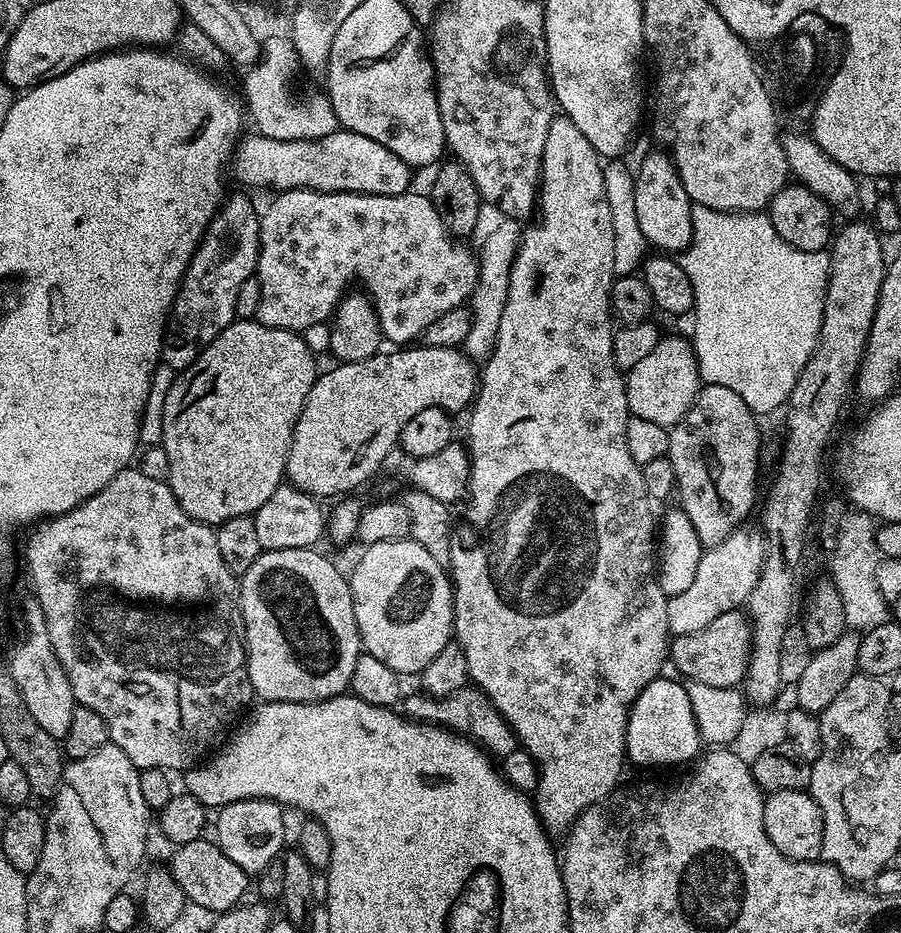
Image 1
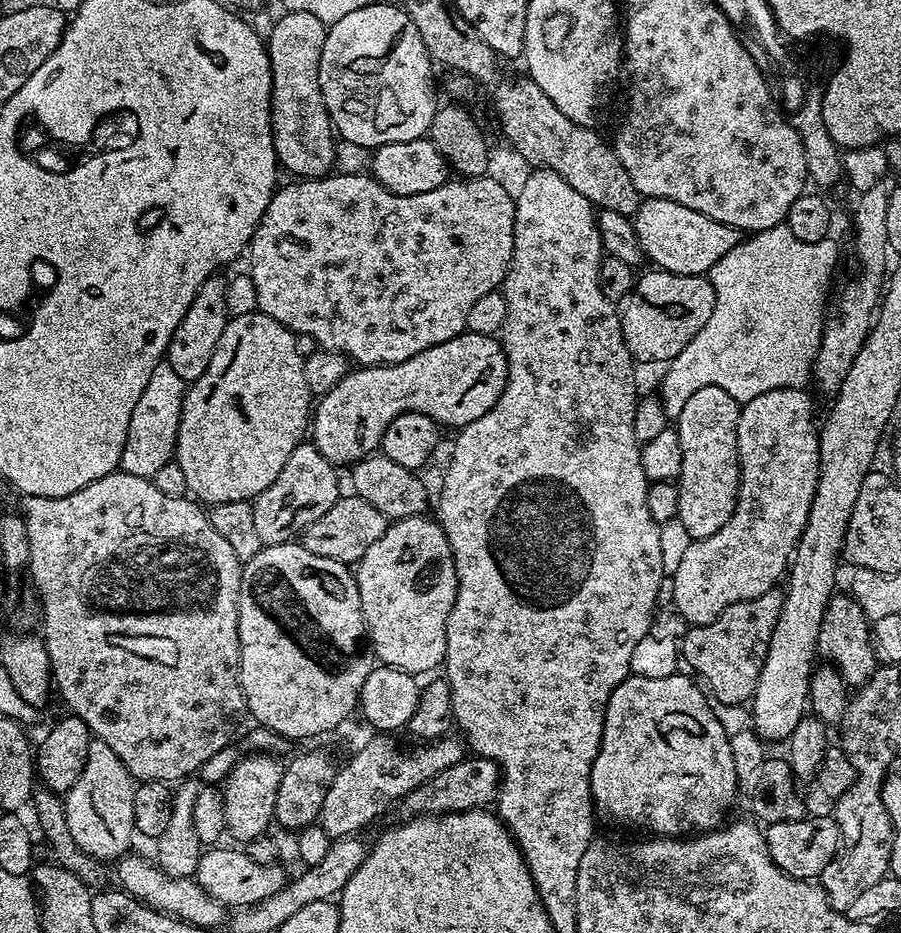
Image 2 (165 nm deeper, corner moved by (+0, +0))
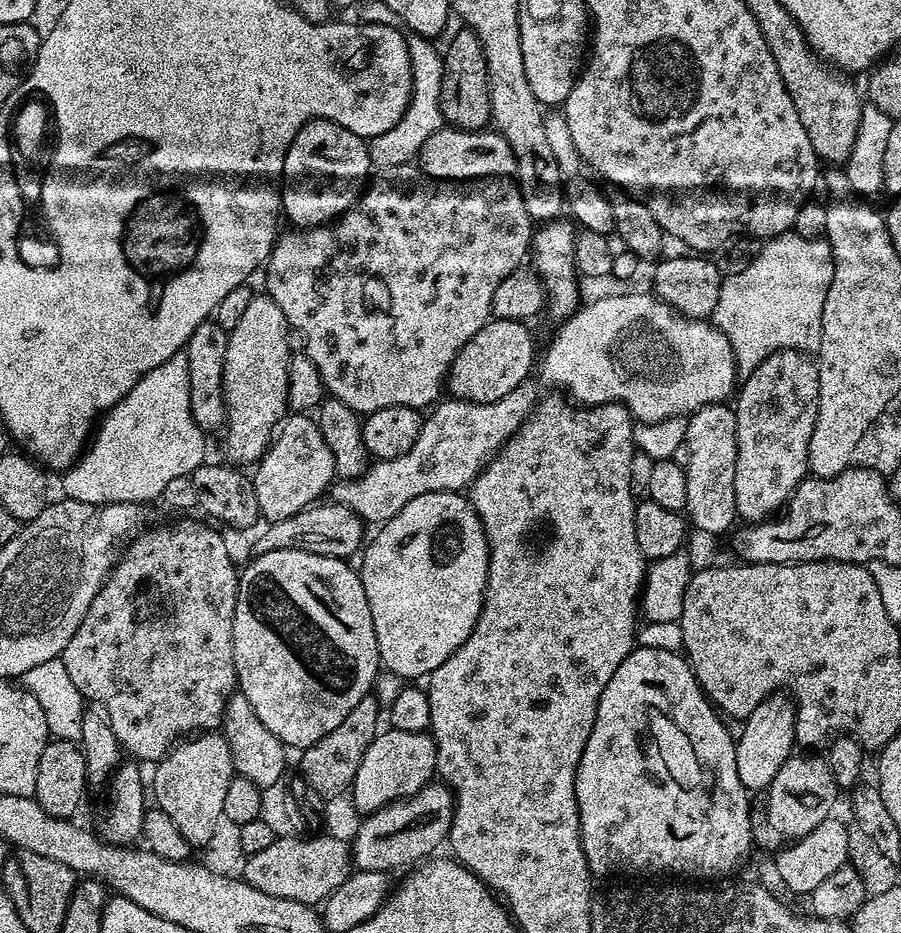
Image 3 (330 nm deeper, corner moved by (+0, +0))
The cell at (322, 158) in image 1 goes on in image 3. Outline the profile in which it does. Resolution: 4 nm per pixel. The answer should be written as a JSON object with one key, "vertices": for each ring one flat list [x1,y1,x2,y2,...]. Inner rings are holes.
{"vertices":[[451,126,439,128,437,132,430,134,430,138,426,138,418,157,418,167,435,180,487,180,489,178,512,178,516,175,514,150,510,150,510,142,506,142,506,138,502,138,500,132,495,130,468,132,465,128]]}

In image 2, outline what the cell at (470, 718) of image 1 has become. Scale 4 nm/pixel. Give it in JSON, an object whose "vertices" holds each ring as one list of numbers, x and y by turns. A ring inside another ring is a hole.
{"vertices":[[372,734,345,764,337,767,334,782,330,782,330,790,326,790,318,821,331,841,361,833,366,824,391,806,392,800,403,801,406,794,442,774,446,766,458,766,466,755,465,741,456,734,417,743,417,748,403,748,396,739,392,734]]}

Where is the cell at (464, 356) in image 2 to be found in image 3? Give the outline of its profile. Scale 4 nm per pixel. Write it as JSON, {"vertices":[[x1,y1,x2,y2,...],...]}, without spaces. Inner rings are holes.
{"vertices":[[489,319,488,323,482,326,482,330,478,330,478,334,474,334,474,338,466,342,458,358,454,358,452,371,449,372,446,381,447,391,457,400,469,400,481,404,482,402,498,402,506,398,506,394,519,388,529,379,528,375,531,372,533,375,534,365,538,360,538,350,536,354,536,348,532,345,532,332,528,328,531,327,523,320]]}

